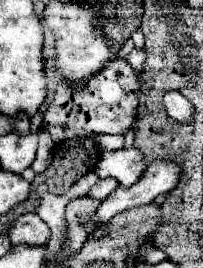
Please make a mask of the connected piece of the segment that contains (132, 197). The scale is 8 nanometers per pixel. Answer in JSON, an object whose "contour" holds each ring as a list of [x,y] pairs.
{"contour":[[[166,159],[152,161],[136,185],[132,185],[130,189],[118,187],[102,203],[102,207],[98,209],[98,217],[102,221],[108,221],[126,209],[148,205],[160,193],[172,191],[172,187],[176,187],[178,181],[180,181],[180,165],[176,161],[166,161]]]}

